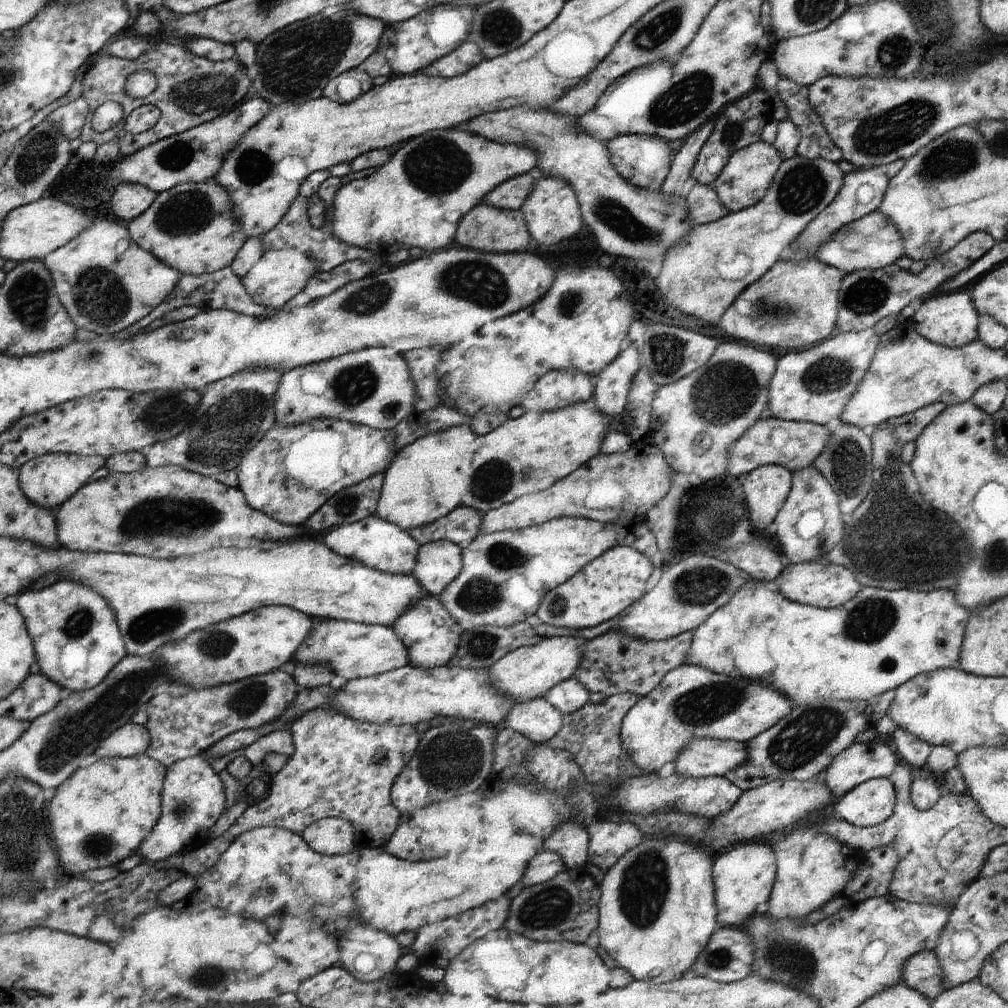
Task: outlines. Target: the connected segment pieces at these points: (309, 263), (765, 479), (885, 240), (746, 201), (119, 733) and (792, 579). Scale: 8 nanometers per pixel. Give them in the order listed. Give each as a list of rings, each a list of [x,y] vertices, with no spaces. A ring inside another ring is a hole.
[[[282,248],[266,251],[262,258],[250,268],[250,272],[241,277],[241,280],[244,284],[244,290],[248,292],[248,296],[256,304],[278,310],[304,292],[306,284],[310,282],[310,278],[314,274],[318,274],[318,270],[316,270],[316,262],[310,256],[302,254],[296,248]]]
[[[768,465],[749,472],[743,483],[750,524],[756,528],[773,528],[776,515],[788,499],[792,473],[778,465]]]
[[[876,210],[840,228],[814,252],[814,256],[817,261],[850,273],[864,269],[878,270],[894,265],[896,260],[905,256],[905,252],[904,242],[901,242],[896,226]]]
[[[758,140],[754,144],[734,152],[722,167],[718,178],[711,182],[709,186],[716,191],[720,202],[730,213],[750,208],[750,206],[758,204],[766,196],[766,192],[771,187],[772,180],[774,180],[782,161],[782,157],[774,148],[774,145]]]
[[[130,722],[103,740],[95,754],[98,758],[131,757],[144,754],[150,743],[150,734],[145,725]]]
[[[806,561],[803,563],[786,563],[784,570],[780,572],[777,580],[777,593],[782,594],[790,602],[797,602],[803,605],[829,609],[842,606],[845,602],[852,600],[863,586],[858,584],[858,580],[853,572],[843,566],[826,562]]]

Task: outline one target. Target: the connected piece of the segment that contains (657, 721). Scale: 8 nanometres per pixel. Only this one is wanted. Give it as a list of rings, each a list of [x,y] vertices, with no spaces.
[[[682,663],[672,669],[652,692],[634,704],[626,713],[620,728],[622,750],[631,756],[632,762],[646,774],[657,773],[668,762],[676,762],[682,748],[691,744],[692,739],[729,740],[744,744],[759,734],[766,732],[793,709],[793,701],[780,694],[778,690],[756,684],[752,680],[732,678],[730,675],[716,674],[700,666],[688,666]]]

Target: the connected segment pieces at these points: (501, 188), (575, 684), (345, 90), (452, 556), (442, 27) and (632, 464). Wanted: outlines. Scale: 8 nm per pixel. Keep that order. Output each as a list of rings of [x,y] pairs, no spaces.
[[[535,172],[514,176],[499,184],[490,194],[486,194],[481,203],[500,210],[520,210],[534,188],[534,182],[536,182]]]
[[[574,677],[563,680],[550,688],[550,692],[544,696],[546,702],[550,702],[558,712],[563,715],[574,714],[589,703],[589,691]]]
[[[352,69],[340,74],[326,84],[322,91],[324,97],[334,102],[344,104],[356,100],[362,93],[368,92],[374,84],[372,79],[365,72]]]
[[[449,540],[419,545],[412,575],[428,595],[437,596],[462,572],[463,546]]]
[[[442,4],[440,7],[426,8],[408,20],[387,24],[380,37],[377,52],[388,60],[393,75],[420,73],[426,66],[454,52],[458,45],[468,40],[474,9]]]
[[[642,438],[626,452],[594,456],[545,491],[521,496],[500,508],[483,513],[478,536],[530,528],[563,516],[582,517],[603,523],[644,522],[646,512],[660,504],[662,498],[670,492],[672,473],[662,452]]]

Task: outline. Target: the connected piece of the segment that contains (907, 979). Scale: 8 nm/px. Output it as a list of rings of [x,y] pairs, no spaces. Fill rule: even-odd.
[[[923,950],[906,960],[902,968],[902,982],[934,1000],[944,992],[944,972],[934,951]]]

